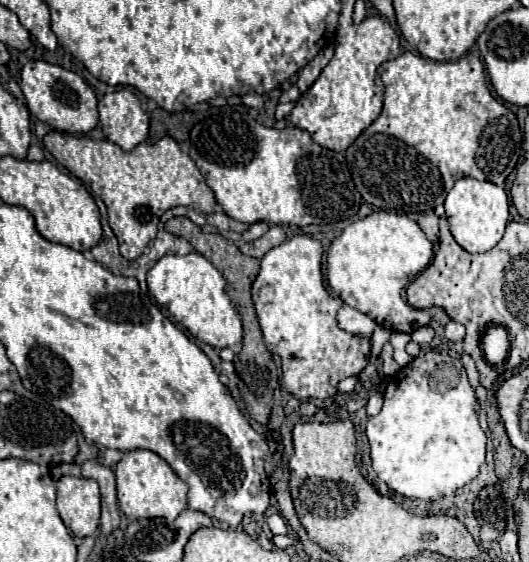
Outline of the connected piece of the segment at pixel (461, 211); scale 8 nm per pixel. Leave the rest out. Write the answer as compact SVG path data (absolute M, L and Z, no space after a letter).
M462 178L454 184L450 194L446 196L446 218L450 224L450 232L454 240L468 252L480 254L492 250L508 224L508 196L504 188L492 182L478 182L474 178Z

